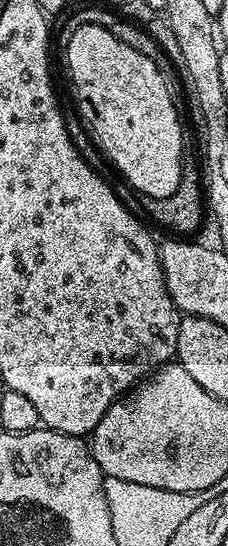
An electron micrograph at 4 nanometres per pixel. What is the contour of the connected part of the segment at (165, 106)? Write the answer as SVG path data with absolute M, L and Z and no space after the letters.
M82 26L78 30L74 30L72 36L67 37L68 44L68 72L72 75L72 88L76 91L76 104L80 107L80 112L84 115L84 120L88 123L87 131L90 133L95 145L108 157L109 162L117 173L129 184L129 189L135 190L141 196L149 196L150 198L166 198L170 194L174 194L174 190L178 190L178 182L182 174L182 166L186 159L184 153L184 128L180 125L180 116L176 113L176 104L172 101L172 92L168 89L165 73L158 70L158 66L154 66L154 62L150 62L150 58L146 58L146 54L138 54L138 50L134 50L130 46L126 46L126 42L122 42L118 38L114 38L114 34L110 34L110 30L102 30L102 26Z

